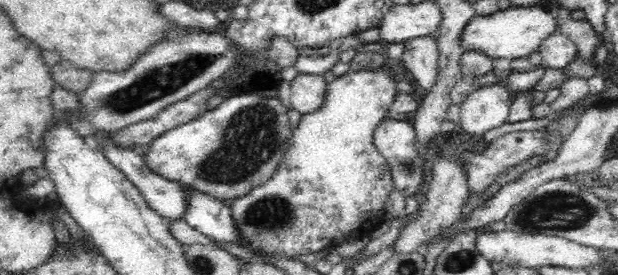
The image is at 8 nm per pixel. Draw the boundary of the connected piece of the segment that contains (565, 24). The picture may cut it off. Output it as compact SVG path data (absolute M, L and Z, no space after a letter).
M568 17L558 23L555 31L569 37L576 46L576 54L585 58L589 63L593 61L595 49L602 43L597 38L597 32L593 30L593 26L586 19L575 20Z

